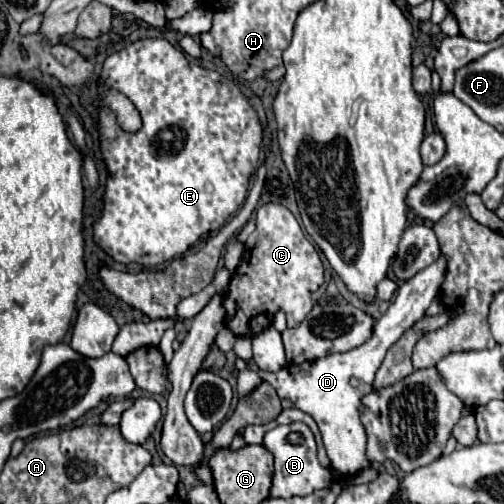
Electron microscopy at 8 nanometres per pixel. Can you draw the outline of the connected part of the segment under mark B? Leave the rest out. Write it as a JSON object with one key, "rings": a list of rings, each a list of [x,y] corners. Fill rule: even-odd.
{"rings":[[[291,423],[291,425],[279,425],[268,431],[263,439],[263,445],[273,454],[274,473],[271,497],[291,497],[291,495],[305,495],[313,493],[315,489],[329,487],[333,481],[333,473],[319,465],[317,461],[317,445],[313,439],[311,429],[305,423]],[[289,433],[301,433],[301,443],[289,443]]]}

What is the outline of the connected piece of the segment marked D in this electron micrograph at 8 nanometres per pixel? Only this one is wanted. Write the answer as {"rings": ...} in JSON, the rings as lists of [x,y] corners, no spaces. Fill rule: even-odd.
{"rings":[[[441,255],[437,261],[433,261],[433,265],[429,265],[427,269],[411,277],[409,281],[403,281],[399,285],[395,301],[391,303],[387,313],[379,321],[375,321],[373,335],[363,345],[345,353],[333,353],[317,361],[307,361],[301,365],[287,365],[275,373],[259,371],[259,377],[271,383],[281,399],[293,401],[297,409],[301,409],[303,413],[309,413],[315,419],[323,435],[323,443],[331,459],[331,467],[339,471],[341,475],[353,475],[365,469],[365,465],[369,465],[367,455],[365,455],[367,437],[359,419],[361,399],[371,391],[373,377],[387,349],[395,341],[399,341],[407,329],[411,329],[419,319],[423,319],[425,309],[429,307],[429,301],[437,297],[443,285],[445,273],[447,273],[447,259],[445,255]]]}

